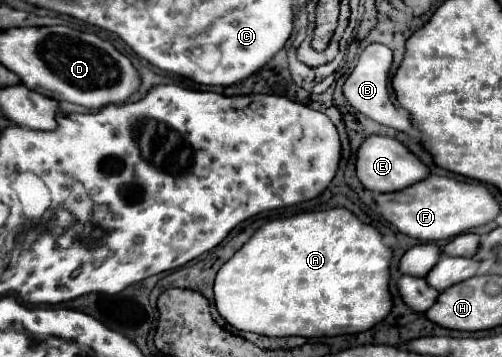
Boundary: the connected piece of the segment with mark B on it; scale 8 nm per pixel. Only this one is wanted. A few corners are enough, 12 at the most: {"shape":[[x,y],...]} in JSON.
{"shape":[[362,51],[342,91],[380,125],[406,133],[412,123],[388,95],[392,51]]}

